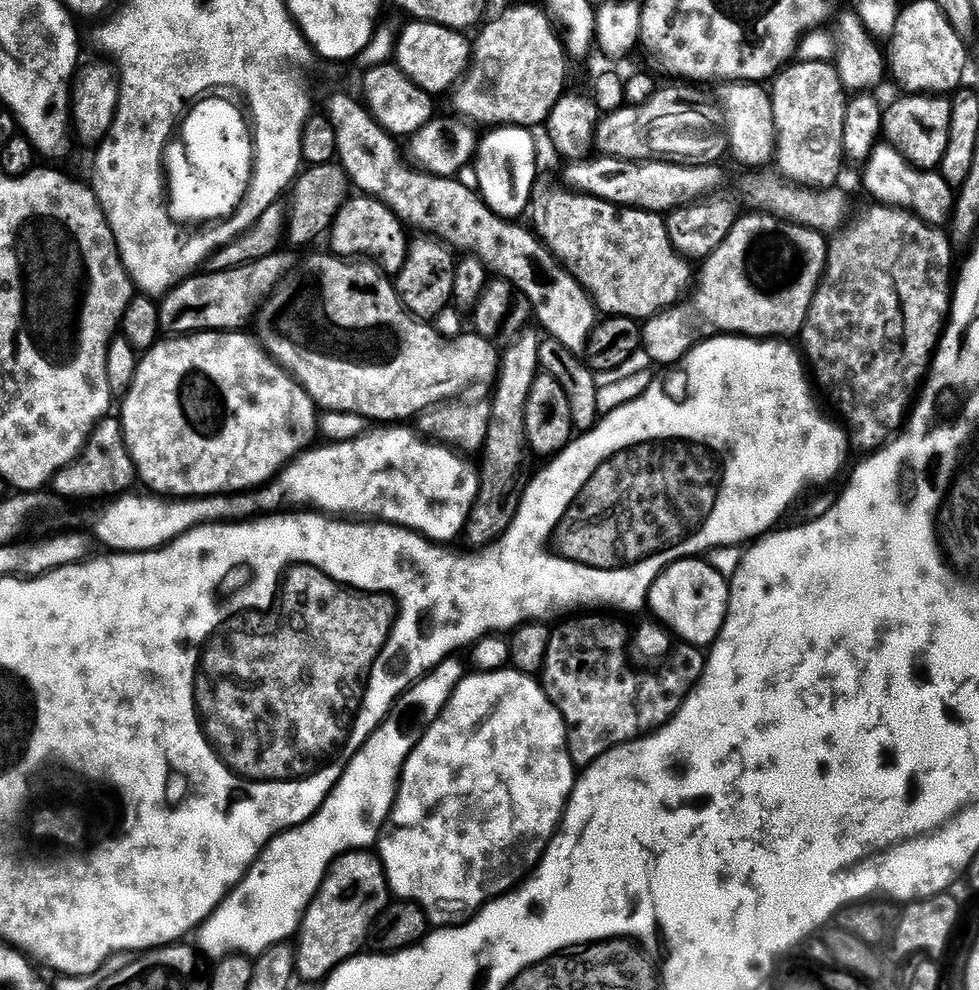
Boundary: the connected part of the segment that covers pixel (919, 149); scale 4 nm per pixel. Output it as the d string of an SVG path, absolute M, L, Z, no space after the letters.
M904 94L901 100L884 108L883 139L886 143L905 157L908 163L917 170L923 168L939 169L942 158L946 154L946 146L950 142L950 114L952 113L952 100L944 94Z

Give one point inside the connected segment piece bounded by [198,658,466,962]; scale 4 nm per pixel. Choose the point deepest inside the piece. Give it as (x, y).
(266, 907)

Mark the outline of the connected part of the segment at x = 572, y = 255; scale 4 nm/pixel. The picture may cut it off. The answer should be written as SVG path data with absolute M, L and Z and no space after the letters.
M538 182L532 187L531 227L544 241L545 248L588 291L601 313L629 316L632 320L643 322L657 316L665 308L681 303L693 283L694 272L688 269L687 262L676 253L672 236L664 225L665 217L661 213L644 212L641 208L622 208L600 200L597 196L564 188L551 188L544 182Z

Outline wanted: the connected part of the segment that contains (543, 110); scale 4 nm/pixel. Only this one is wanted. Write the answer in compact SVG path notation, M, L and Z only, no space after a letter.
M520 4L517 8L508 8L501 16L496 16L480 32L480 37L474 40L474 53L472 63L464 77L455 89L456 108L461 117L475 122L477 125L488 124L487 126L511 126L513 128L535 129L535 124L543 125L547 121L548 115L554 110L554 106L566 94L564 88L568 84L568 64L570 57L564 52L564 43L560 41L557 29L554 27L547 11L543 7L535 8L532 4Z

